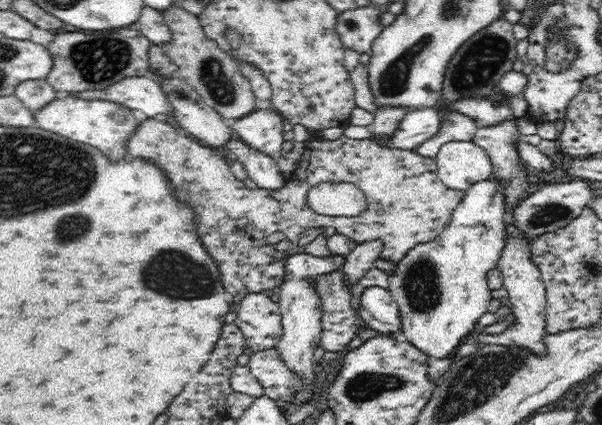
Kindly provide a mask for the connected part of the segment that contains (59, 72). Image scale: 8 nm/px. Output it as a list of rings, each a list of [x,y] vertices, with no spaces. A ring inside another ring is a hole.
[[[125,27],[108,29],[98,34],[76,34],[76,32],[54,32],[55,40],[47,49],[52,53],[53,67],[46,80],[59,95],[84,91],[104,90],[122,79],[144,77],[151,71],[148,51],[151,42],[141,36],[127,36]]]

